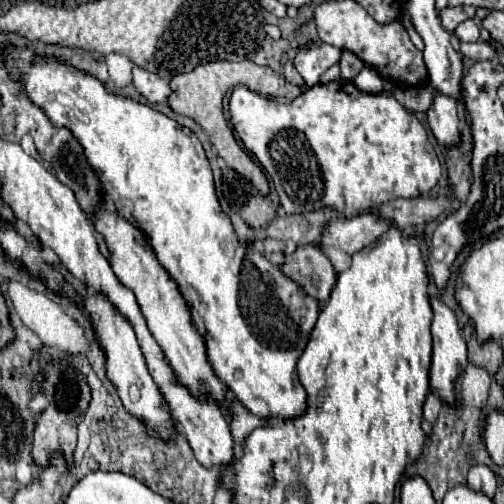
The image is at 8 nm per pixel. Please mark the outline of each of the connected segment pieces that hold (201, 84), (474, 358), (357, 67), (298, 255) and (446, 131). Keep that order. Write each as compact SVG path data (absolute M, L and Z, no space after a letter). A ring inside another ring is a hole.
M249 60L245 62L209 62L209 64L201 64L197 66L193 72L187 72L187 74L179 74L171 80L171 98L169 98L169 104L173 108L175 114L181 114L181 116L189 116L191 120L195 120L203 130L205 134L209 136L211 144L217 148L219 156L227 162L227 166L231 166L235 172L239 172L243 178L247 178L257 190L261 196L267 196L269 194L269 182L267 182L267 176L263 174L263 170L255 164L255 160L251 160L251 156L237 144L235 136L233 136L233 130L227 126L225 122L225 114L223 114L223 98L227 94L229 88L233 86L247 86L249 90L255 90L257 94L261 96L267 96L267 98L277 98L277 96L287 96L287 86L285 86L285 80L281 76L277 76L269 66L257 66Z
M471 322L463 328L463 336L465 336L467 348L469 348L469 362L475 364L475 366L485 368L491 376L497 374L497 370L503 364L503 350L501 350L501 346L497 346L493 340L489 340L485 346L477 344Z
M343 52L343 54L341 54L339 68L341 68L341 78L343 78L343 80L353 80L353 78L361 72L363 66L365 66L365 64L363 64L355 54L351 54L351 52Z
M311 244L309 246L299 246L293 254L287 254L285 264L281 266L281 270L283 270L285 276L289 276L293 282L297 282L309 296L313 296L321 302L325 302L329 298L329 294L331 294L331 290L337 282L337 274L333 270L329 258L321 252L321 248L311 246Z
M435 94L435 102L427 112L429 116L429 128L433 130L433 136L437 142L445 148L455 148L461 142L459 132L459 108L457 102L449 96Z

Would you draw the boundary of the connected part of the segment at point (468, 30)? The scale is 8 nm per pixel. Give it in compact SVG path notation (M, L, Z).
M465 20L455 28L455 36L461 42L477 42L479 40L479 28L473 20Z

